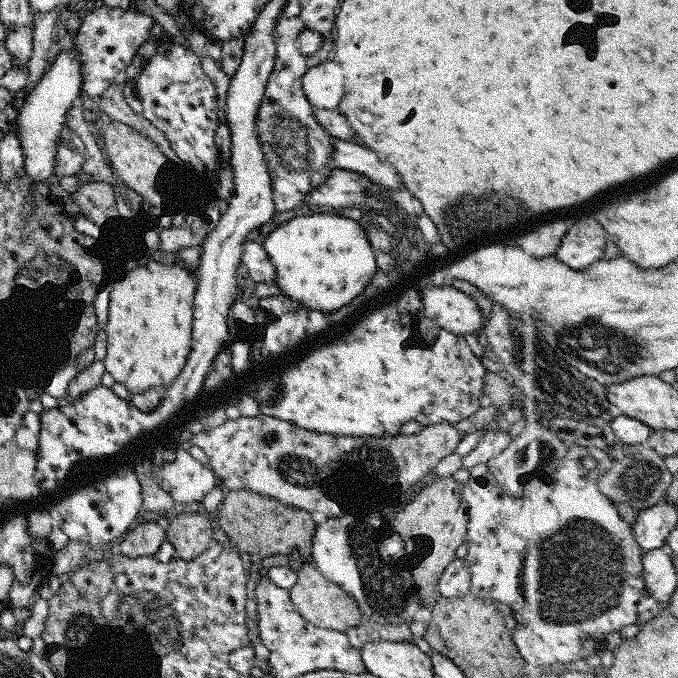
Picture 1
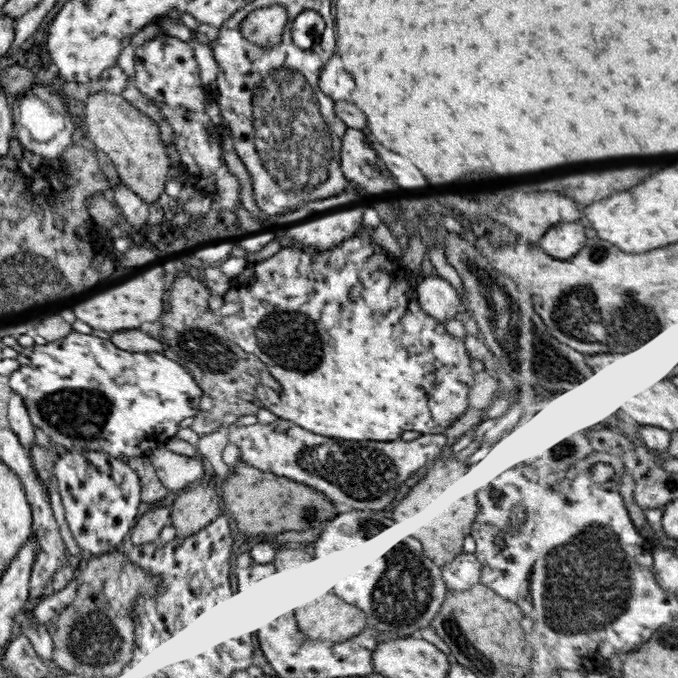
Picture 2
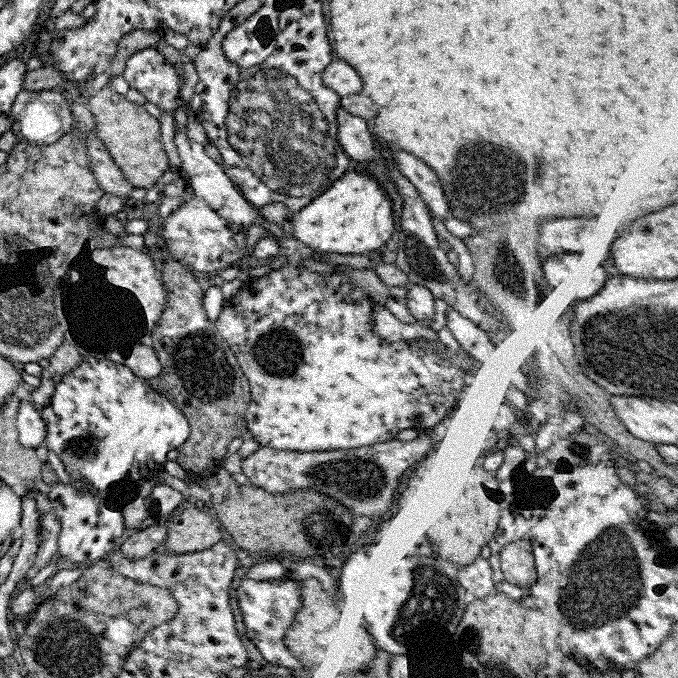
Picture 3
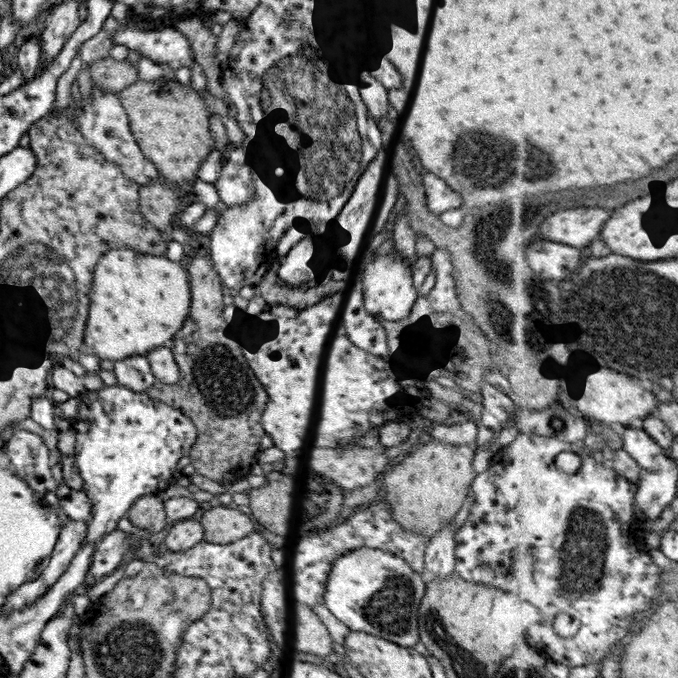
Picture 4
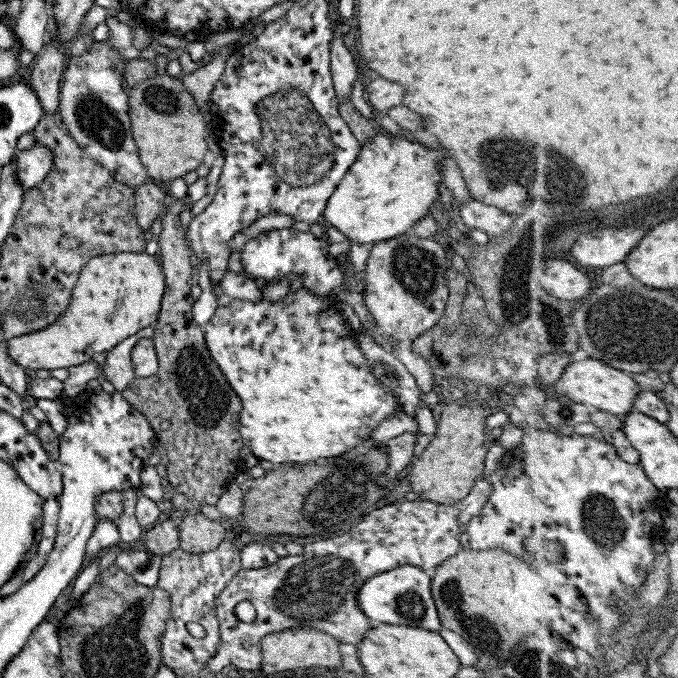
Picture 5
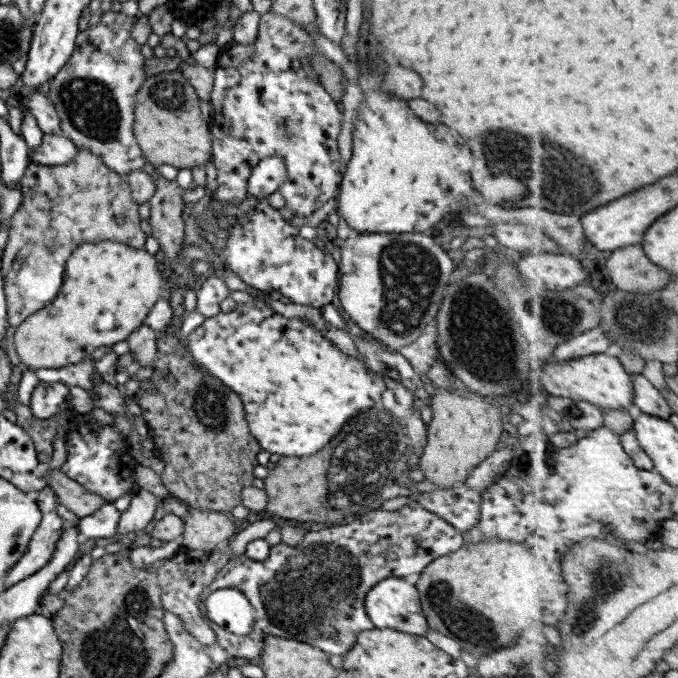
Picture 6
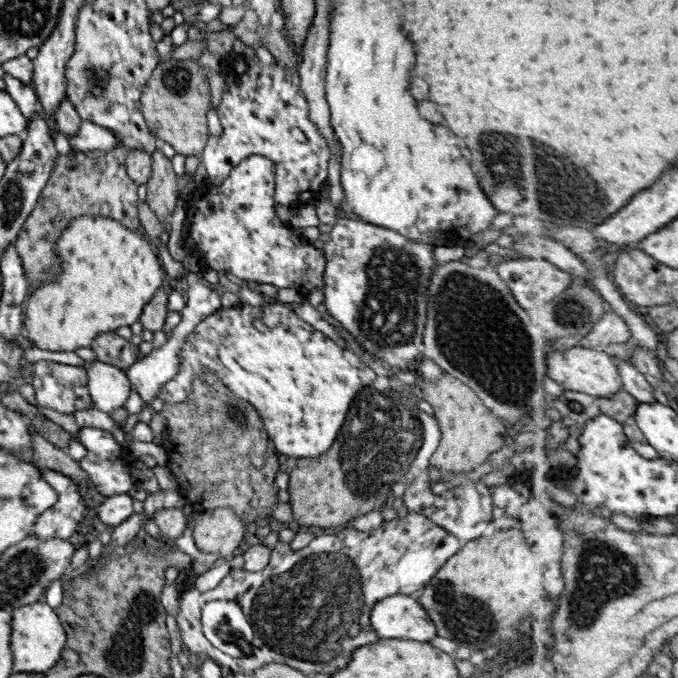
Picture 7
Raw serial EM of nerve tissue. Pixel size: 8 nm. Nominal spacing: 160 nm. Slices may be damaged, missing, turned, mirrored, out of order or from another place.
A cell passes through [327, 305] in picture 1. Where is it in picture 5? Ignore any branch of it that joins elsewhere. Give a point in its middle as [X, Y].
[393, 183]

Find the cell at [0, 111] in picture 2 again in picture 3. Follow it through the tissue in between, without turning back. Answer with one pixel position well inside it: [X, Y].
[1, 89]

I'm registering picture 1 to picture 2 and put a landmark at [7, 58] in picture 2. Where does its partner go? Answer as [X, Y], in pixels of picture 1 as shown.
[22, 76]

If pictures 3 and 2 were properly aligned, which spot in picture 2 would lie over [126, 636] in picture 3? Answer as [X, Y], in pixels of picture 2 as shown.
[144, 623]

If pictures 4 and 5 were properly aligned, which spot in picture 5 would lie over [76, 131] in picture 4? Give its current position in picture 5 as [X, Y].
[78, 136]

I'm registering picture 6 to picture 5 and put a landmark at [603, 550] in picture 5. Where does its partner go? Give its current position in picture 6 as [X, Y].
[602, 554]

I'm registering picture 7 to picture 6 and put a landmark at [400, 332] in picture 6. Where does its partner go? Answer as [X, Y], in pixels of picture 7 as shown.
[402, 330]

